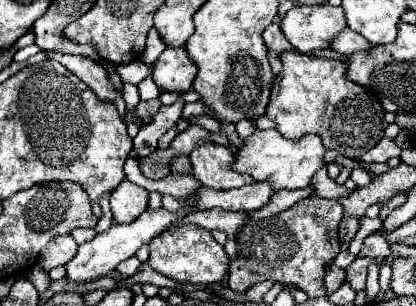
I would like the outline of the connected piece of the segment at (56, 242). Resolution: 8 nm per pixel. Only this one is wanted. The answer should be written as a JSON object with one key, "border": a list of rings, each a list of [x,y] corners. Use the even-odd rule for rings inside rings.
{"border":[[[56,236],[46,244],[46,248],[40,252],[38,264],[44,270],[52,270],[56,266],[68,264],[74,258],[74,252],[78,250],[78,244],[72,240],[72,236]]]}

